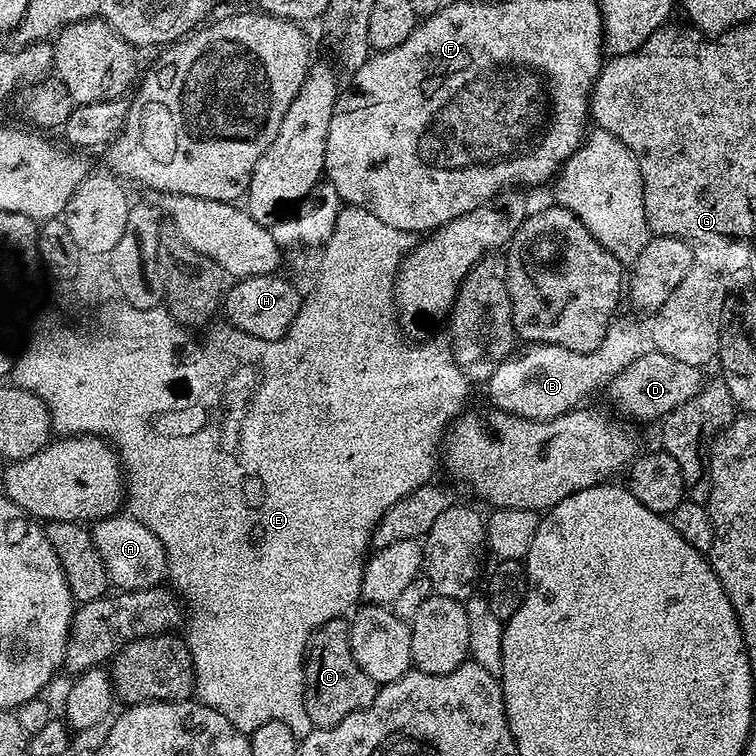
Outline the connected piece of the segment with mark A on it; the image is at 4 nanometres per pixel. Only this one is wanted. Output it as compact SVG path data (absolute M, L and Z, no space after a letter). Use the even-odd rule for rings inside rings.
M130 514L107 516L105 520L95 521L90 531L98 554L102 554L108 583L113 589L137 592L143 588L158 588L165 583L168 575L168 555L162 542L158 542L154 530L146 530L140 520L134 519Z

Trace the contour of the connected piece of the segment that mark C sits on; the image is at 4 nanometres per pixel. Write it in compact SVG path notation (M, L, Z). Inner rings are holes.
M341 618L326 622L308 642L308 650L304 657L304 701L306 714L310 714L313 728L333 728L359 708L369 708L374 702L378 686L354 662L354 654L350 650L347 619Z

